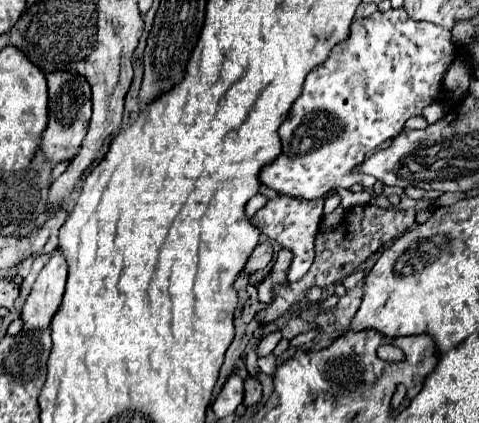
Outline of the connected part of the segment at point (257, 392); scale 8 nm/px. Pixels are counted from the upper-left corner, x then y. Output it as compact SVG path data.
M252 375L244 379L244 405L250 407L254 405L258 399L262 397L262 387L258 383L258 379L254 379Z

